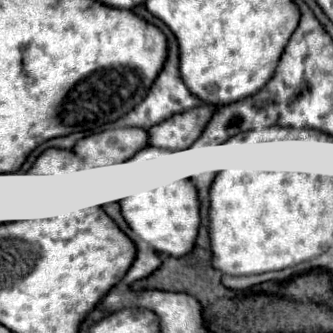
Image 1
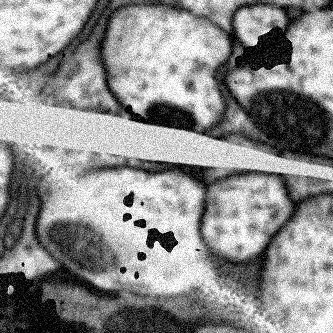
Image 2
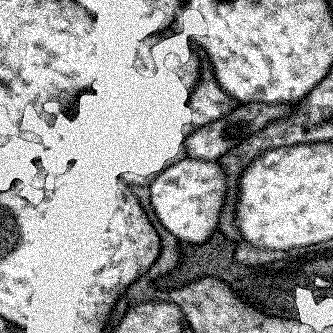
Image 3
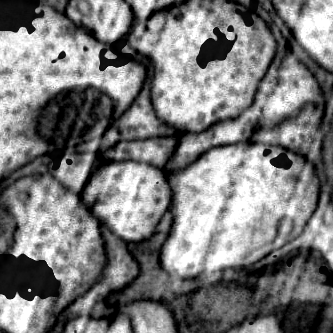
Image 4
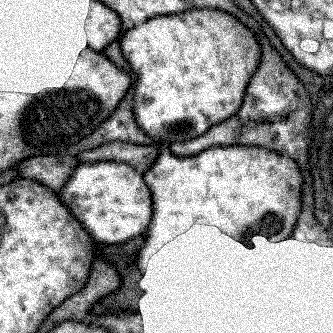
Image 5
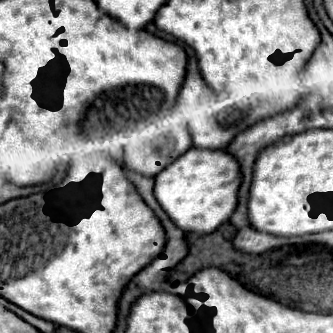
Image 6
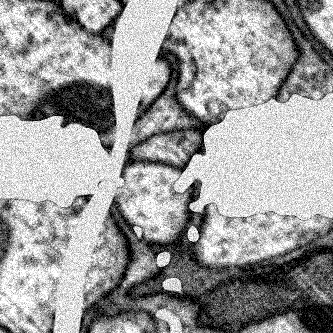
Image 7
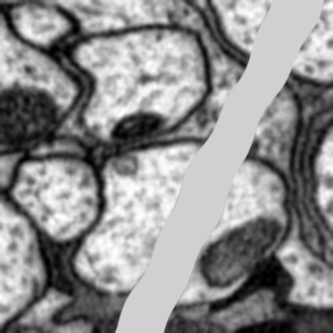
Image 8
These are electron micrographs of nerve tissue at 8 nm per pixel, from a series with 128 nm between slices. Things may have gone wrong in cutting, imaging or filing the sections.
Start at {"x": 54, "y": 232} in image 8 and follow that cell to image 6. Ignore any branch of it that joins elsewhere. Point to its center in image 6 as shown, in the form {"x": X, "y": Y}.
{"x": 199, "y": 191}

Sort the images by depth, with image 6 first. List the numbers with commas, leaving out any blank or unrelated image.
6, 3, 1, 7, 4, 5, 2, 8

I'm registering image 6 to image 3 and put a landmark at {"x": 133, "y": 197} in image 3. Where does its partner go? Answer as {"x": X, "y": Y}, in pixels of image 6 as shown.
{"x": 118, "y": 189}

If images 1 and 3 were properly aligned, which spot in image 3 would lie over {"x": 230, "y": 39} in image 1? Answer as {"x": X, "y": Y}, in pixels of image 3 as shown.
{"x": 255, "y": 57}

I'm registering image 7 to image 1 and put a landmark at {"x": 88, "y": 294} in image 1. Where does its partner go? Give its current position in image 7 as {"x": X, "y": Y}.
{"x": 98, "y": 293}

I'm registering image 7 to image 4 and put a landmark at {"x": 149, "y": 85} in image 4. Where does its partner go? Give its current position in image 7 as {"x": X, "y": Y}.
{"x": 162, "y": 88}

